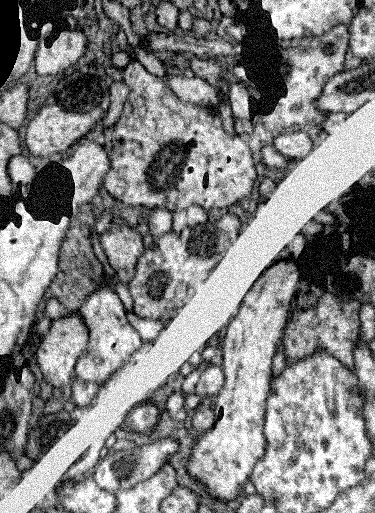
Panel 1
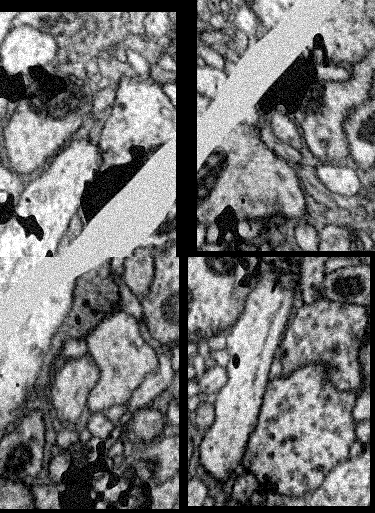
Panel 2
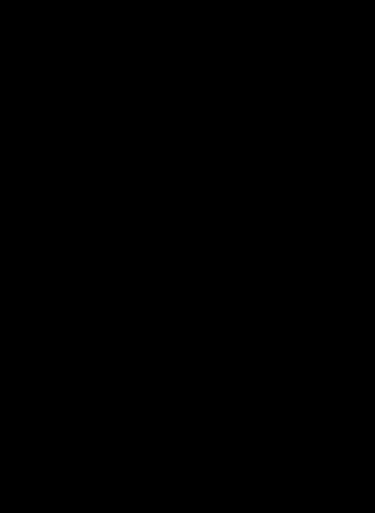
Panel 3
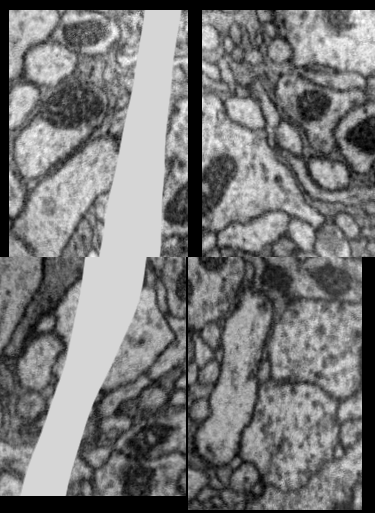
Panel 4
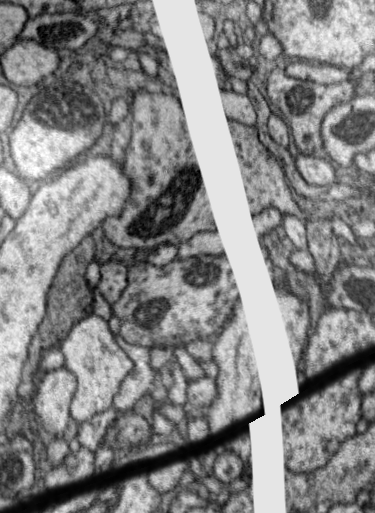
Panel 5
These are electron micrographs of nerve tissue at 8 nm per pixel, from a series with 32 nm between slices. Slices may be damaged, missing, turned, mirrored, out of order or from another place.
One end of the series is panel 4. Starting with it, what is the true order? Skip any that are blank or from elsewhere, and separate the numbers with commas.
4, 5, 2, 1

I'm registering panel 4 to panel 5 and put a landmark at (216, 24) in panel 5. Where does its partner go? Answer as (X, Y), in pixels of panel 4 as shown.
(222, 32)

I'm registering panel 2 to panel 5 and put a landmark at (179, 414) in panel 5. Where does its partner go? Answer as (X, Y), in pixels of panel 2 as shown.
(193, 404)

